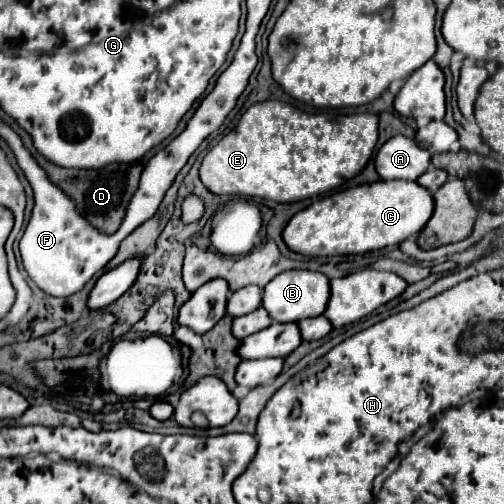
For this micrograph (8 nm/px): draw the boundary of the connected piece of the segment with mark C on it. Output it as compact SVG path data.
M378 180L340 190L312 202L308 208L290 218L282 232L282 238L290 250L306 256L362 254L418 236L418 232L430 220L432 212L432 194L418 182Z

